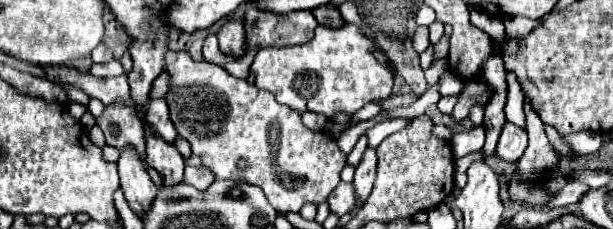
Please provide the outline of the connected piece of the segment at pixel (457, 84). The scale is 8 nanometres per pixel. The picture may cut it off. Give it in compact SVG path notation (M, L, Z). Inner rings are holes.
M446 71L444 75L440 75L438 85L440 85L440 97L446 97L446 95L460 95L464 83L456 75Z

